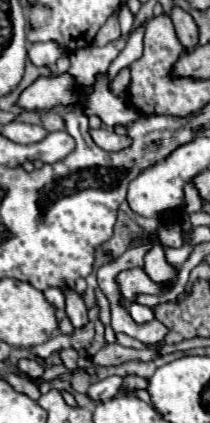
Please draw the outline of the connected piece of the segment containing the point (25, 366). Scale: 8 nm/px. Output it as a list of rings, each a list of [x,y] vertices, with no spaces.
[[[19,359],[17,367],[19,367],[21,373],[25,373],[31,378],[40,378],[43,375],[43,371],[45,371],[43,363],[39,363],[37,359]]]

